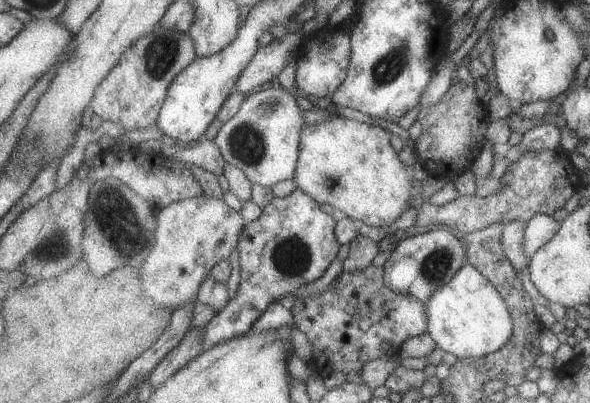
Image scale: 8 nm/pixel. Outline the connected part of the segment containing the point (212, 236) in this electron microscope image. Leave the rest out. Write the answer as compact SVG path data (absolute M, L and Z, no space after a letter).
M208 195L185 199L166 207L158 214L154 251L141 268L146 293L160 305L180 309L200 301L202 283L224 259L231 259L247 227L241 210L235 210L218 197Z

